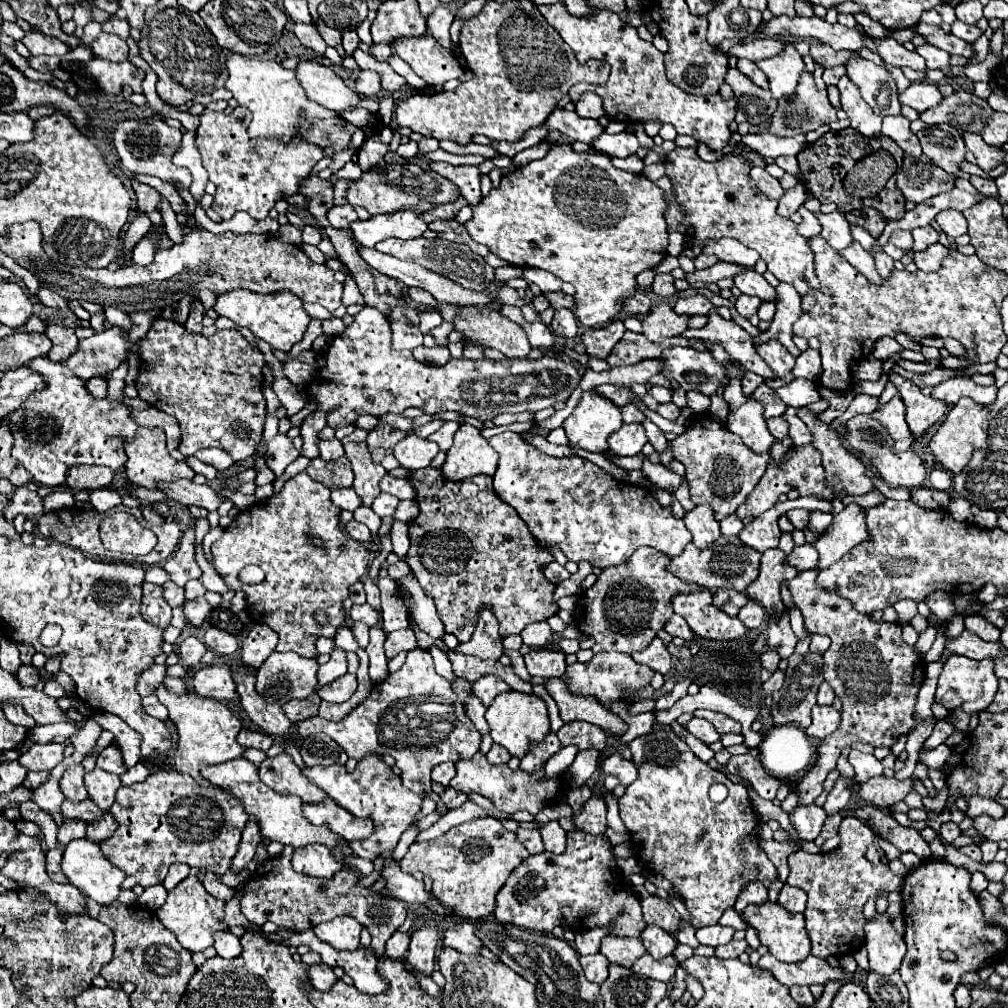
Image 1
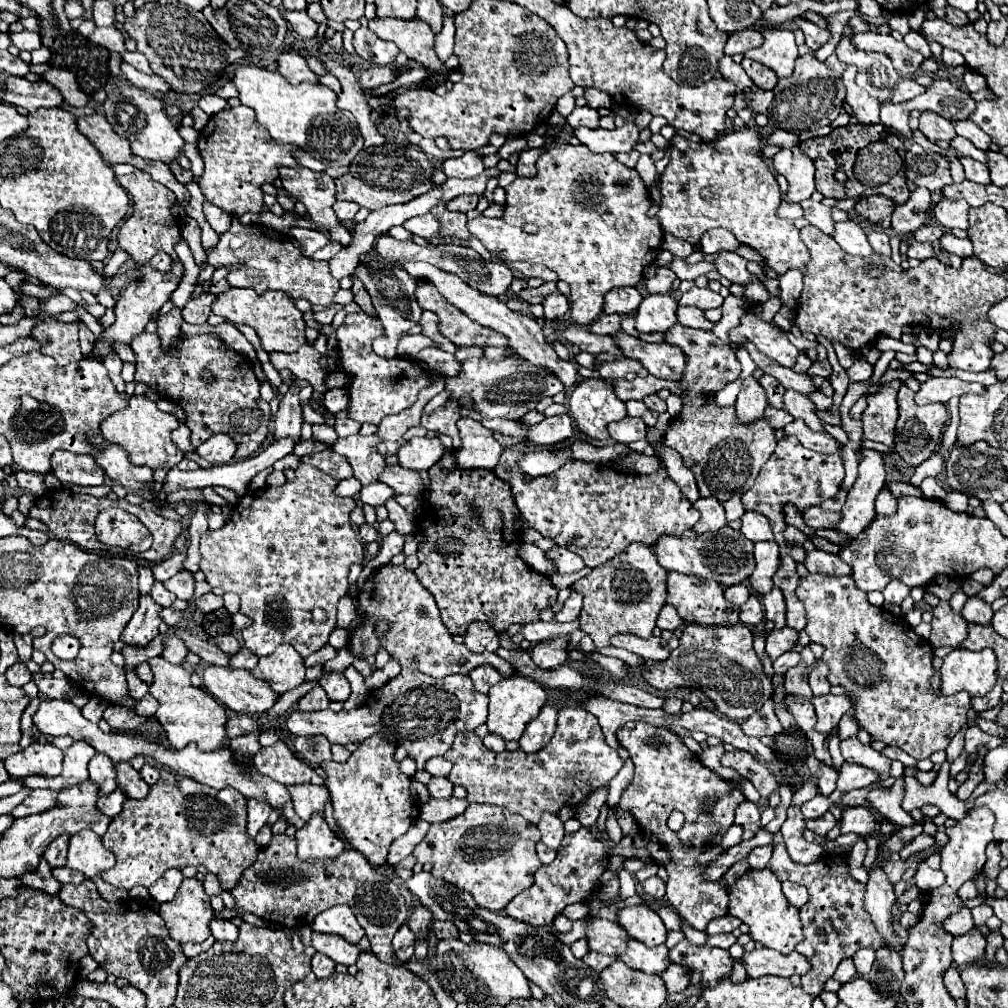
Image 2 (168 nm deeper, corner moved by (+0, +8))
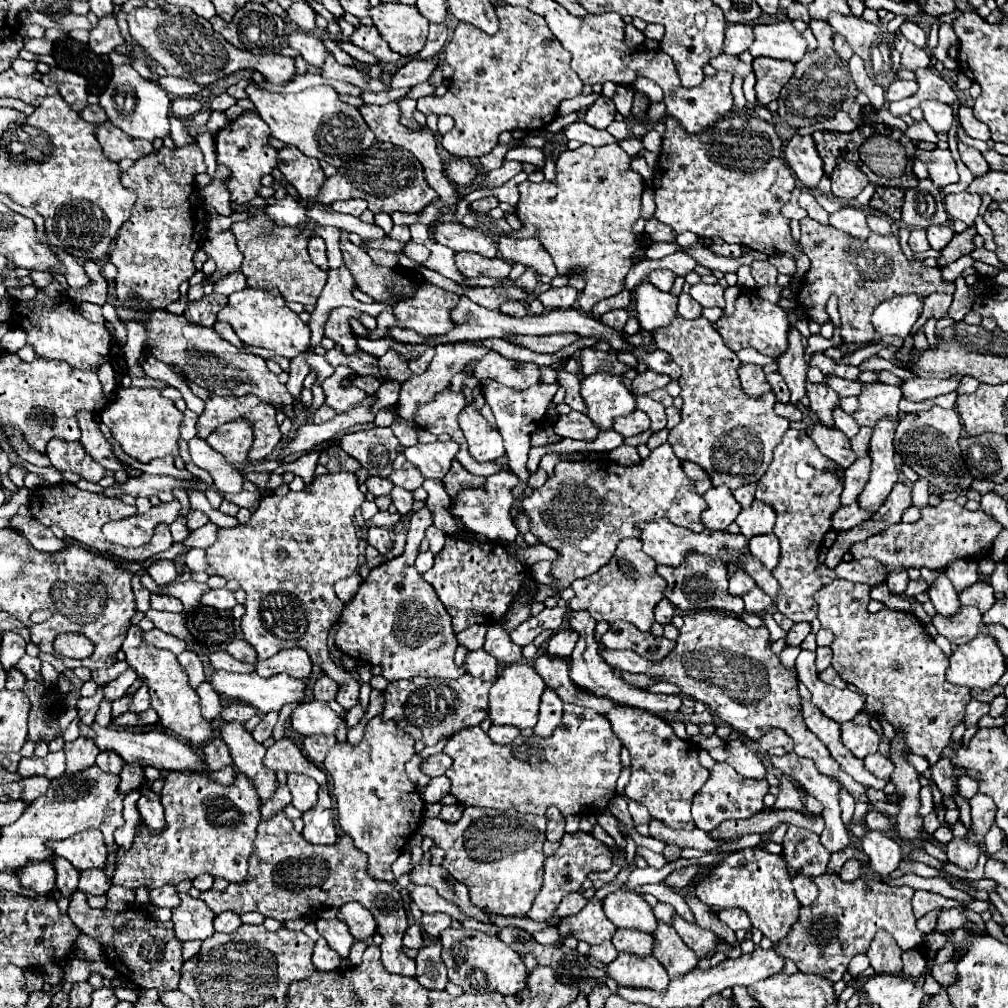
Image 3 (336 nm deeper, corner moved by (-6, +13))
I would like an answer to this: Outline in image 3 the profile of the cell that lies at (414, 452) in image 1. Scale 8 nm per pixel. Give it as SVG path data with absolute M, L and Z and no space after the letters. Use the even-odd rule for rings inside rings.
M436 440L430 444L414 444L404 450L408 462L412 462L426 478L442 480L458 452L458 444L454 440Z

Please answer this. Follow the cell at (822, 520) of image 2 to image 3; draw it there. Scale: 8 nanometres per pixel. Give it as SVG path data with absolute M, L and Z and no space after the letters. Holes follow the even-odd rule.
M856 504L840 506L832 514L832 528L834 530L848 530L848 528L862 524L862 520L868 520L868 518L870 518L870 512L862 512L862 508L858 508Z

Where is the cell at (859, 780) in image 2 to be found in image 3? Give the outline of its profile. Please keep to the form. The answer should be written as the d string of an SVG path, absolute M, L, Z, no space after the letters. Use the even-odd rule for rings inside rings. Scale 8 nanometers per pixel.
M876 752L876 754L870 754L870 756L864 758L864 768L878 778L890 778L890 774L894 770L894 764L886 756Z

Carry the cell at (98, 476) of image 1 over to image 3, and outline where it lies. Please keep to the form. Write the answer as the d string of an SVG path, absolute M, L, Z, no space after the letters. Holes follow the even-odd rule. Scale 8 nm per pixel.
M50 440L46 448L46 456L50 458L54 468L62 472L66 470L76 472L84 480L90 480L90 482L98 482L106 474L106 470L100 464L96 464L90 454L86 454L80 442L66 444L64 440Z

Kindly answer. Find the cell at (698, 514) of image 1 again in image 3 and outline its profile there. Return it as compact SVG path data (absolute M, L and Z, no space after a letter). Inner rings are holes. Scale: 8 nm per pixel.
M712 486L704 500L708 508L702 512L702 524L710 530L726 530L742 510L726 486Z

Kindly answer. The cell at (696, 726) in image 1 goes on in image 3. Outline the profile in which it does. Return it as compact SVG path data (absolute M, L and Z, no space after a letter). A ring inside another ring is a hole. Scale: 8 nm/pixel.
M572 612L570 616L570 626L580 634L580 640L572 652L572 664L570 664L570 678L574 680L574 684L582 684L582 688L590 690L590 692L598 692L598 696L612 696L612 700L618 700L626 706L634 706L634 708L644 708L652 714L658 712L674 712L682 706L682 698L680 696L668 696L668 694L652 694L634 686L624 684L620 678L616 678L610 670L610 666L602 660L602 656L598 656L598 642L594 638L594 626L596 622L590 620L590 616L586 616L586 612Z

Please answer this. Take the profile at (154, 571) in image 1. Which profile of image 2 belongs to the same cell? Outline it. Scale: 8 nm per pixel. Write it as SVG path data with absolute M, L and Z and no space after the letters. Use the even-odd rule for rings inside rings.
M140 567L138 579L140 579L140 585L138 585L138 589L140 589L140 595L146 595L146 593L152 589L152 585L154 585L154 577L152 577L152 571L150 571L150 567Z

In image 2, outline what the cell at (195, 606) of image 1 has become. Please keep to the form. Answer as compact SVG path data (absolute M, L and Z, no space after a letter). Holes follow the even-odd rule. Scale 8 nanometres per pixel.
M206 593L206 595L202 595L202 597L196 601L196 605L198 605L200 611L204 611L204 613L212 613L212 611L216 611L216 609L220 609L220 607L224 605L224 599L222 599L220 595Z

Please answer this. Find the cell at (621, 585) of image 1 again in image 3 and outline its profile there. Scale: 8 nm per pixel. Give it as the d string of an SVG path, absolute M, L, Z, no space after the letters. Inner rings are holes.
M626 538L618 544L612 560L606 566L592 576L572 582L576 596L568 606L572 612L586 610L596 622L604 620L614 624L616 620L626 620L642 632L650 632L654 624L654 608L664 598L666 586L666 580L656 572L656 562L642 552L642 542L638 538Z

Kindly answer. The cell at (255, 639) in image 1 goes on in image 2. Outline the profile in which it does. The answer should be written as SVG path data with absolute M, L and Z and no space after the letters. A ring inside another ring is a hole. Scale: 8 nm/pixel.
M242 649L238 655L230 657L230 667L232 669L254 669L256 663L258 663L256 655L250 653L248 649Z

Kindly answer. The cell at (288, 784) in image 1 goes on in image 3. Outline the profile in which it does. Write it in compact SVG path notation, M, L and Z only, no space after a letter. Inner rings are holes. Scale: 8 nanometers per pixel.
M282 738L278 740L274 746L268 748L266 756L264 756L264 766L272 772L286 772L286 774L304 774L304 776L310 776L314 778L320 786L326 784L326 774L314 764L310 762L302 752L300 748L288 740L288 738Z

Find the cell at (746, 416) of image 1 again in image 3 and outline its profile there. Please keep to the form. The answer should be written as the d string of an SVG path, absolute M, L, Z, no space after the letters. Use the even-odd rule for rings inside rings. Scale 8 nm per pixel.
M742 364L740 370L740 382L742 382L742 390L746 396L750 398L758 398L766 392L770 392L770 384L766 380L766 374L762 372L762 366L756 366L756 364Z

